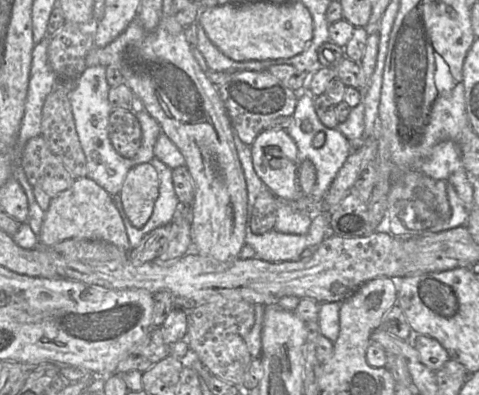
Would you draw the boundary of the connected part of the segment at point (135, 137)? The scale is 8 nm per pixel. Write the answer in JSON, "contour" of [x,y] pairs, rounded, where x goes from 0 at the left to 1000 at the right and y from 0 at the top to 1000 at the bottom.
{"contour":[[[234,276],[225,314],[228,352],[240,382],[261,400],[278,400],[294,370],[296,332],[276,281]]]}

